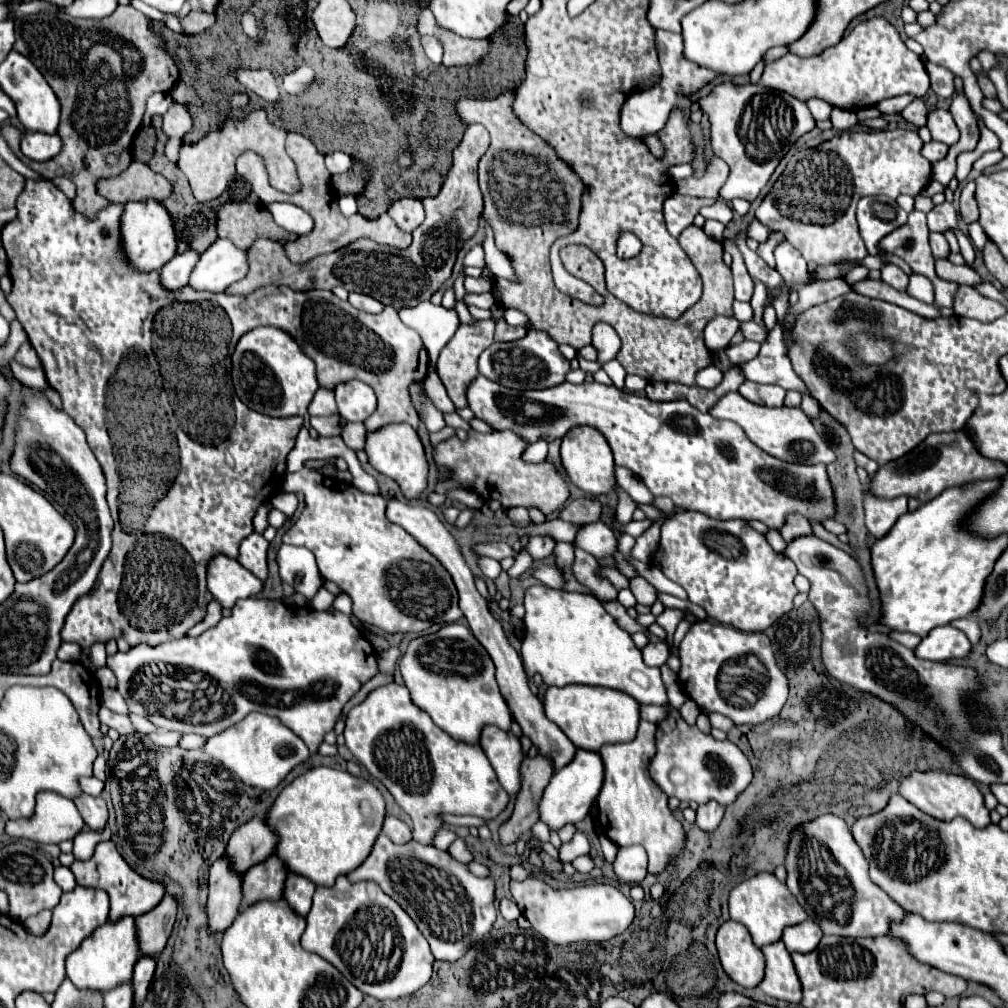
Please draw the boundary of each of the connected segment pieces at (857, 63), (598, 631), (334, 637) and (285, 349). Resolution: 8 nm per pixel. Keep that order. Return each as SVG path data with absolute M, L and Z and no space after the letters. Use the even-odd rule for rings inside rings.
M875 16L869 18L865 22L859 22L847 36L845 40L841 40L839 44L823 50L817 56L811 58L799 58L793 54L785 54L783 58L775 60L773 64L769 64L763 70L763 76L759 80L763 86L773 88L773 90L781 90L781 92L789 92L793 98L807 102L809 98L819 98L829 102L835 108L841 110L861 110L867 106L875 106L885 98L893 98L893 96L901 96L901 94L915 94L917 98L923 98L929 92L929 76L925 70L925 64L921 62L921 58L911 52L905 42L899 38L899 32L883 18L883 16Z
M531 586L525 592L525 638L521 660L529 676L541 674L547 686L589 684L625 692L639 704L667 704L659 668L645 666L631 634L617 626L601 602L589 594Z
M259 598L239 600L233 606L231 616L221 618L217 626L197 638L183 636L181 640L159 646L139 644L125 654L117 652L115 656L109 656L107 666L115 672L119 680L117 690L125 700L129 698L131 674L137 674L141 666L151 662L175 664L179 668L203 672L215 678L229 692L233 702L233 712L211 724L191 724L177 718L147 716L155 726L209 738L241 722L251 712L263 712L279 718L281 724L293 730L311 752L317 752L323 736L333 730L345 702L351 700L359 688L379 672L377 654L371 648L371 642L343 612L317 612L305 606L289 606Z
M259 326L247 332L233 352L233 386L237 396L255 412L265 416L305 416L307 406L317 392L313 360L287 334L271 326Z

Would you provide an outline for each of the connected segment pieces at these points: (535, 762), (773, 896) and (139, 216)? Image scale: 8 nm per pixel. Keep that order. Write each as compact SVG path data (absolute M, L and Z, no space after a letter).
M543 756L525 758L521 764L521 788L515 798L513 816L499 828L501 844L513 844L537 822L537 804L551 780L551 766Z
M759 872L757 876L753 876L753 880L745 880L737 884L737 888L733 888L733 892L729 894L729 912L731 912L731 920L737 920L747 926L753 942L759 948L777 942L781 938L783 928L801 924L807 918L801 904L793 900L789 888L785 888L785 884L779 882L775 874L769 872Z
M157 200L127 202L123 206L119 230L121 230L121 248L125 252L125 258L129 260L129 266L137 268L139 272L161 270L173 258L173 254L177 250L173 222L169 220L169 214Z

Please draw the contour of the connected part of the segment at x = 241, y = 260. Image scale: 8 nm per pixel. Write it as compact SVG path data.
M217 238L213 246L209 246L201 260L195 264L189 286L193 290L207 292L223 292L229 284L241 280L247 274L245 252L235 248L229 240Z

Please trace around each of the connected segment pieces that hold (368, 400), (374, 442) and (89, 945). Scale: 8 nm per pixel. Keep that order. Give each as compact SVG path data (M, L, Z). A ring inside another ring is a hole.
M349 380L335 388L339 416L345 422L365 422L375 412L375 392L361 380Z
M389 424L377 432L369 432L365 452L369 456L369 464L381 474L393 478L401 486L401 492L407 500L417 500L423 496L423 492L427 490L429 464L425 456L425 446L409 424Z
M125 916L117 920L115 924L107 922L101 928L97 928L89 938L81 942L81 946L75 952L67 956L65 960L67 978L75 984L75 988L107 992L131 980L133 964L137 960L139 960L139 954L137 954L137 936L135 936L133 918Z

